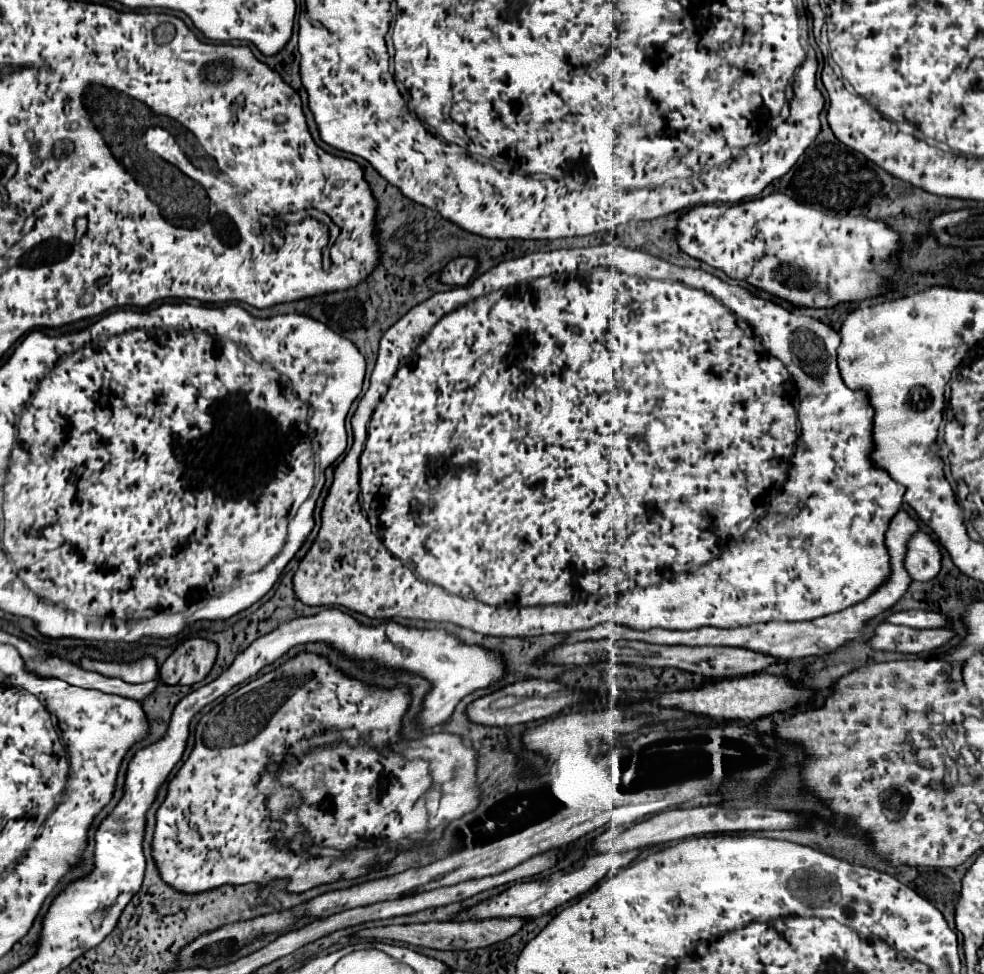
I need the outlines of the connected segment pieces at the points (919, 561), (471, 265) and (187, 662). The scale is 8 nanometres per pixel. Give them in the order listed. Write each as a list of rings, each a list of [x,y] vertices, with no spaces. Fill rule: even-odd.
[[[918,531],[912,541],[908,543],[908,557],[906,557],[906,569],[914,581],[932,581],[942,567],[942,553],[934,539]]]
[[[456,257],[442,269],[440,281],[450,287],[460,287],[472,279],[476,269],[478,269],[478,261],[474,257]]]
[[[188,639],[164,661],[160,669],[160,679],[166,685],[194,685],[208,675],[214,659],[214,643],[206,639]]]

